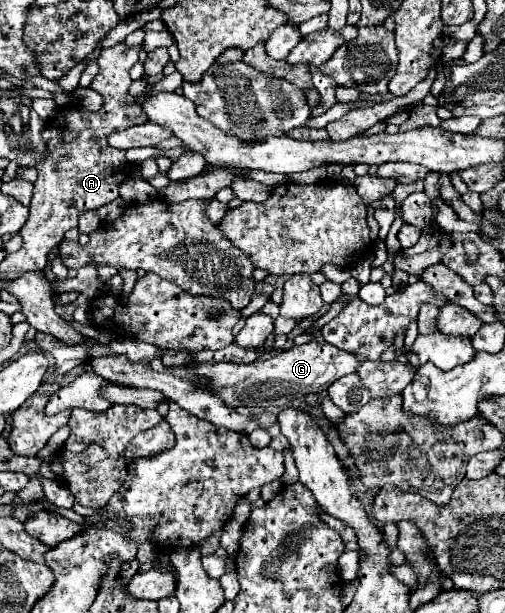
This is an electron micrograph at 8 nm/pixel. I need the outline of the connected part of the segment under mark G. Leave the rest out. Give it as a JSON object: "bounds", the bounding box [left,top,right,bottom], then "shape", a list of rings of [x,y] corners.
{"bounds":[188,342,358,410],"shape":[[[308,342],[302,346],[294,346],[290,350],[280,352],[278,356],[252,362],[252,364],[232,364],[232,362],[218,362],[218,364],[198,364],[198,368],[188,370],[198,378],[210,380],[210,390],[230,406],[238,408],[248,406],[254,410],[274,410],[292,404],[292,400],[302,398],[310,392],[322,392],[338,378],[354,372],[358,368],[358,360],[354,354],[334,348],[328,342]]]}

